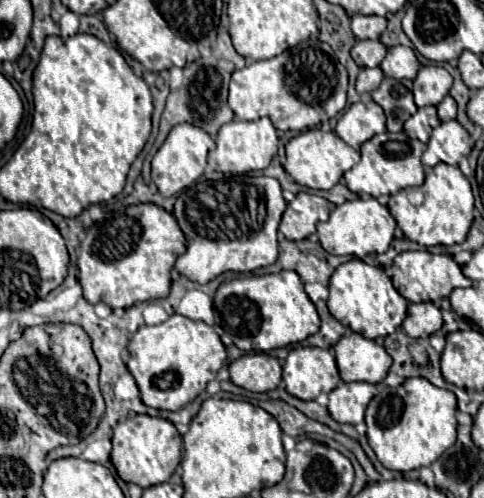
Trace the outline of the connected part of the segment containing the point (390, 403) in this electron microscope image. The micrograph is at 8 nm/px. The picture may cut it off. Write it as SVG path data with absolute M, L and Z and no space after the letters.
M410 377L398 387L382 387L366 407L366 437L378 461L390 471L412 471L434 463L456 441L456 395L448 389L432 385L424 377Z

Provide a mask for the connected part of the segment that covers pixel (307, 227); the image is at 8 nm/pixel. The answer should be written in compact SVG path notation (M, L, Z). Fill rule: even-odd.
M306 192L298 193L282 215L280 233L290 241L306 239L316 232L318 222L328 220L329 214L330 204L326 199Z

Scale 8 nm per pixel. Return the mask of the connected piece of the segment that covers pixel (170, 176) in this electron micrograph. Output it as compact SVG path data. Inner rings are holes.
M186 123L174 125L162 147L152 157L152 181L156 183L158 191L164 197L172 197L174 193L194 185L198 177L204 173L206 155L210 149L214 149L214 145L216 145L214 139L204 129L198 129L196 125L186 125Z

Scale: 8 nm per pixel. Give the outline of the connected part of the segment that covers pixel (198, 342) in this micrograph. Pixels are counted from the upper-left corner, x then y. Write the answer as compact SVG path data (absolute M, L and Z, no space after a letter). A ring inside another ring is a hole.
M178 313L154 327L142 325L130 339L128 351L130 359L126 365L136 379L142 403L166 411L178 411L193 402L227 362L227 349L210 325Z

